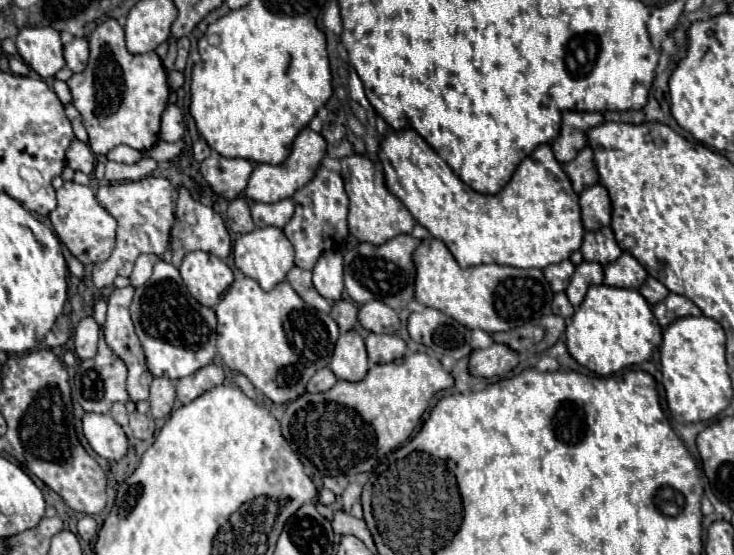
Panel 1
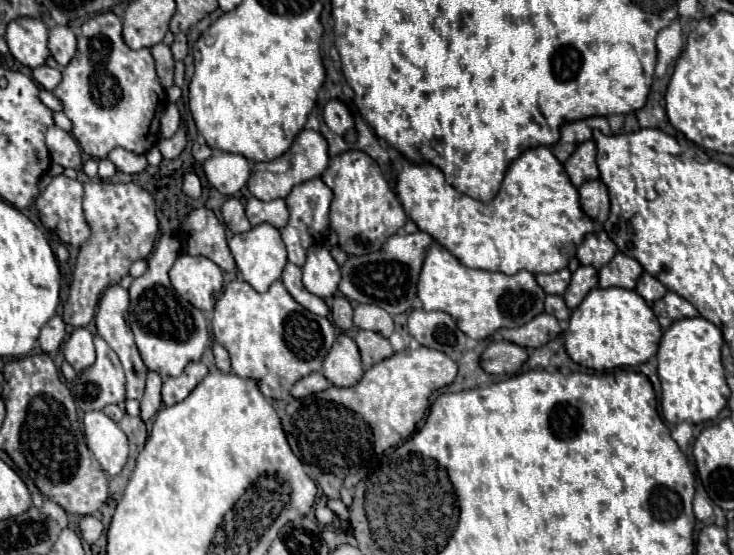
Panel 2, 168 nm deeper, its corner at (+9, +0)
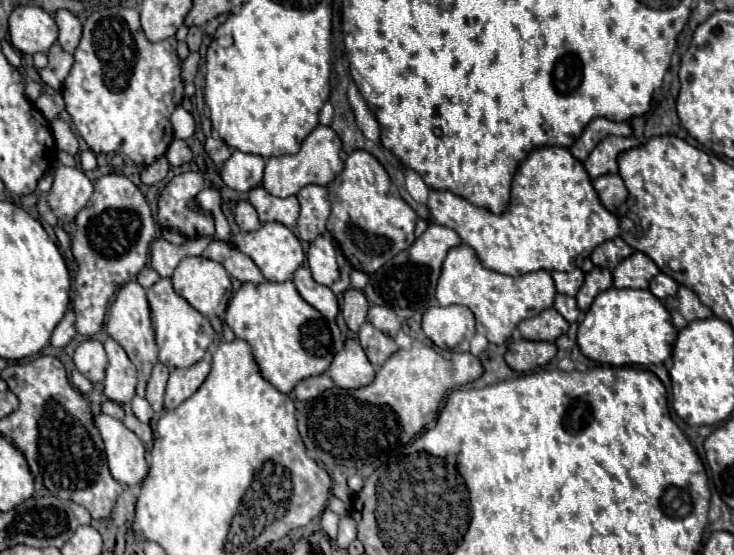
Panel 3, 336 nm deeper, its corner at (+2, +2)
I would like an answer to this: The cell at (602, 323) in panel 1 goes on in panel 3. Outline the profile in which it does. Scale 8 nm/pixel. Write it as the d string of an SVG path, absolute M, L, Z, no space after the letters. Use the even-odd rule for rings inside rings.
M609 288L599 292L577 330L581 352L591 360L609 366L661 364L671 356L675 338L677 330L661 300L657 300L649 290L633 288Z

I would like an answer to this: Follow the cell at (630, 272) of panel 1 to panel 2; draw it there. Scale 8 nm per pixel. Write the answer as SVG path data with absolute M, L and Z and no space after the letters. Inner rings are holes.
M618 252L602 270L600 270L600 288L628 288L634 290L638 278L642 276L644 268L640 266L638 260Z

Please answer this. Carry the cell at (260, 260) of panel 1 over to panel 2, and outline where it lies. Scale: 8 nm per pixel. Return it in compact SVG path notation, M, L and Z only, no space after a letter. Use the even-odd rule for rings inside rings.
M260 224L260 226L254 226L252 230L244 232L244 234L234 234L228 242L230 250L232 250L232 256L236 260L236 266L242 274L242 278L258 292L266 292L270 288L272 282L280 280L280 274L286 266L286 246L282 242L282 236L280 232L270 226L270 224Z

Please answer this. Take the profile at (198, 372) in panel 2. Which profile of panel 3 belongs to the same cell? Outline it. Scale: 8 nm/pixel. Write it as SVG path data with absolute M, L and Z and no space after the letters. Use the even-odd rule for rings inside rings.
M205 360L193 364L187 370L173 370L169 374L169 382L167 382L165 408L167 410L177 408L183 400L187 400L193 392L197 392L197 388L205 382L209 370L211 370L211 364Z

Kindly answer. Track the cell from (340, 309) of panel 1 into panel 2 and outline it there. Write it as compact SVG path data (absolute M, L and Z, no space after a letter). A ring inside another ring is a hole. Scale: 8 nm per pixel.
M336 296L332 306L332 322L340 330L348 330L352 326L352 302L346 296Z

